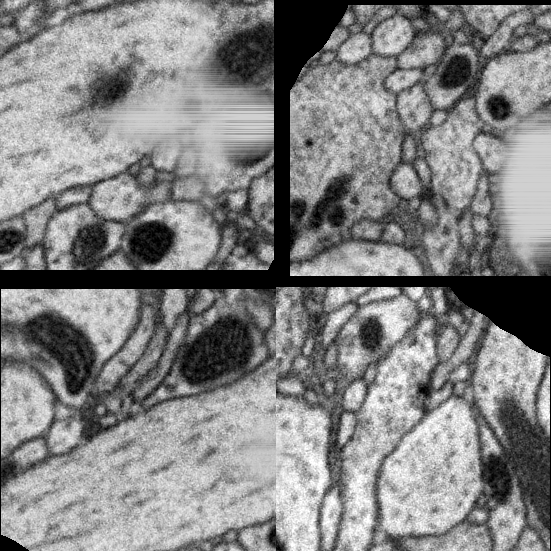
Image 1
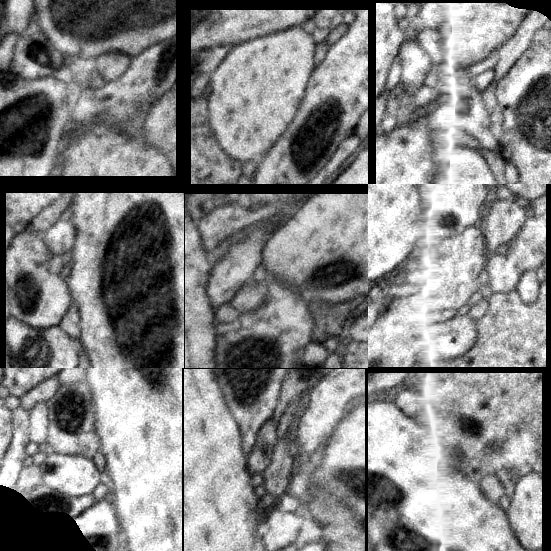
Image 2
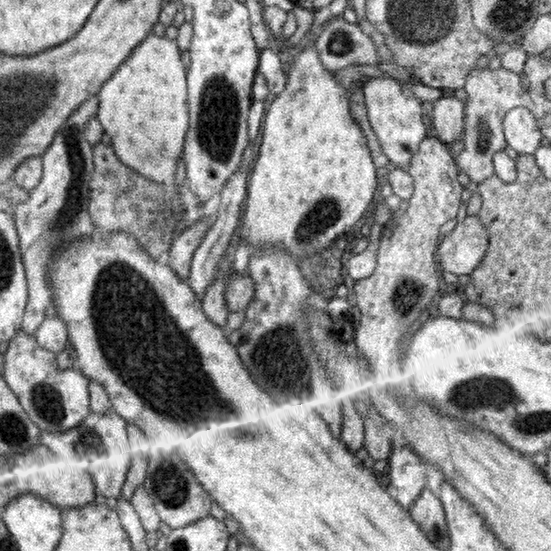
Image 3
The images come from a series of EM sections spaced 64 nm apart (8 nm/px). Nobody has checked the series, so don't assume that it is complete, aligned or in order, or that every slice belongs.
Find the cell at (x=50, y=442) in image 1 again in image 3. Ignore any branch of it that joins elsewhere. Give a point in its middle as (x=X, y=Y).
(x=409, y=479)

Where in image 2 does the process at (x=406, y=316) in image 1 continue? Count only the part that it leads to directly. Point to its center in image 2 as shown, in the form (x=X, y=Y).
(x=416, y=65)

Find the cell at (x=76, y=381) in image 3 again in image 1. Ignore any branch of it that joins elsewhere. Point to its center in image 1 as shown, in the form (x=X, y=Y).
(x=121, y=198)

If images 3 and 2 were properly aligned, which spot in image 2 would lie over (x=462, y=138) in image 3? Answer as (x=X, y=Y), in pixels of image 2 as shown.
(x=506, y=242)

